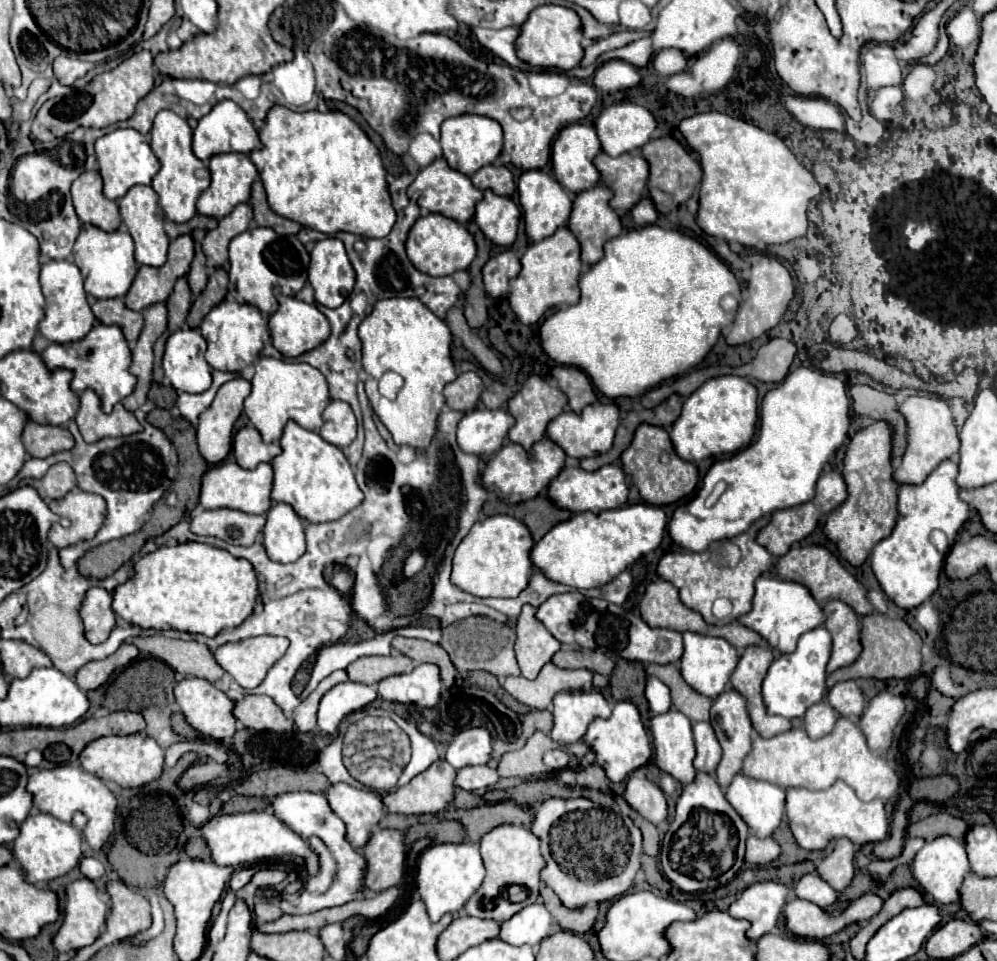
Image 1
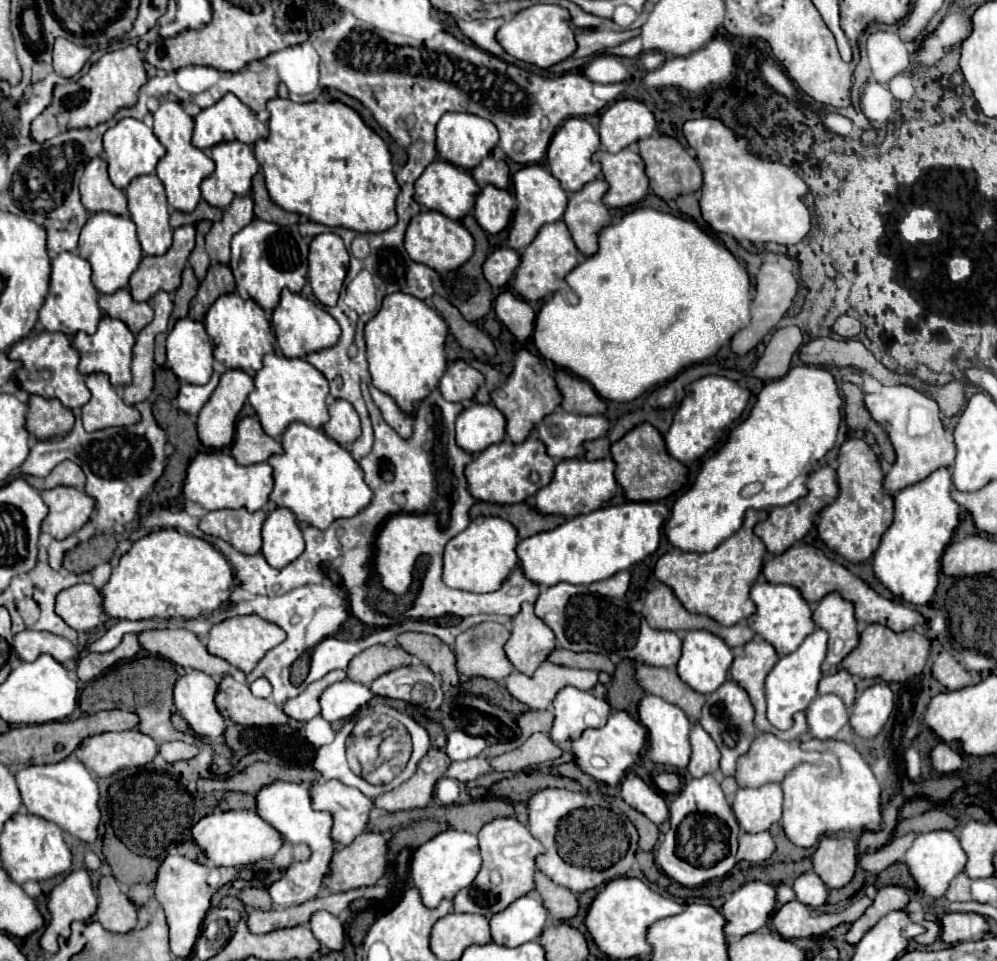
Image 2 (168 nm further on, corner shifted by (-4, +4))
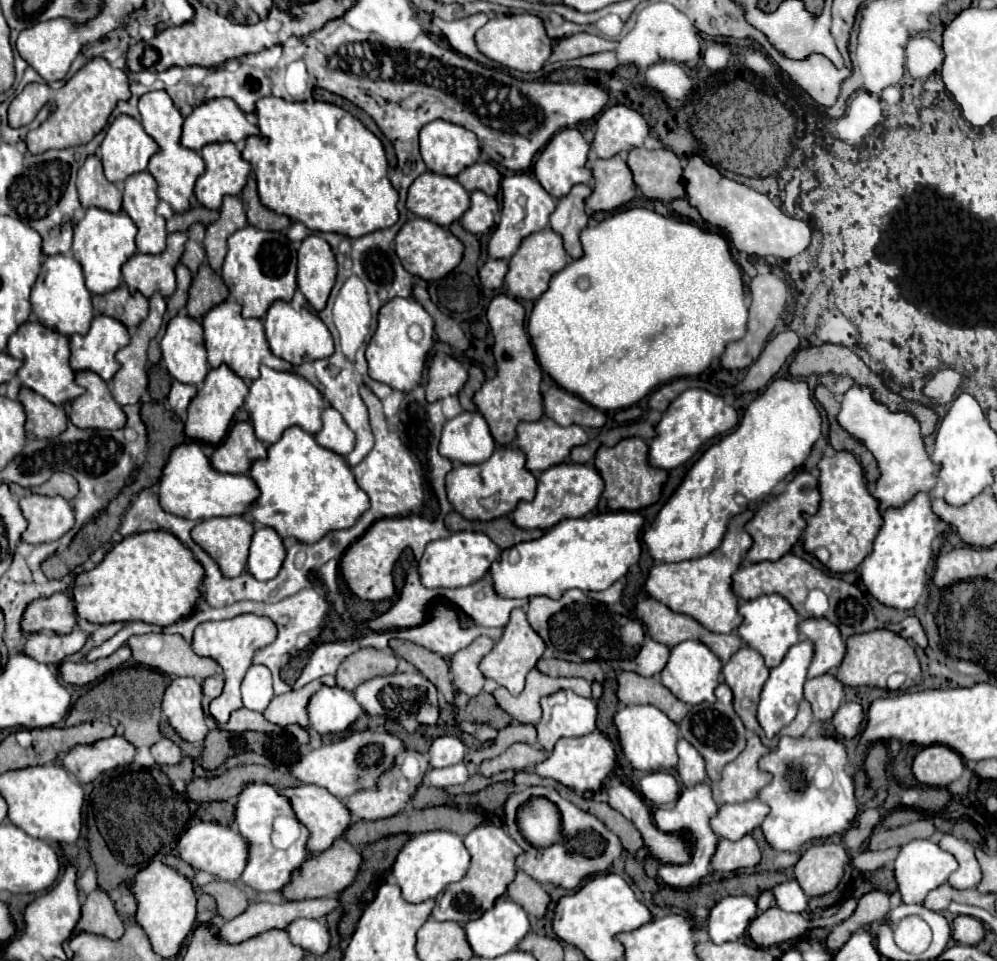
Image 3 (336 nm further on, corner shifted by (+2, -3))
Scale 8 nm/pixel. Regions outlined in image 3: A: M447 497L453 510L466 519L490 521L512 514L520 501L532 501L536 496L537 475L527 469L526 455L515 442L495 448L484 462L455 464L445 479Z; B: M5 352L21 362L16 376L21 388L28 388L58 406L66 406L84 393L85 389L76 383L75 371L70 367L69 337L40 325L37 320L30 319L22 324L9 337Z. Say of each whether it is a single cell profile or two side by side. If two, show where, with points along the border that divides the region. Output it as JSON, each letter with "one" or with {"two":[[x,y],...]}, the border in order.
{"A":"one","B":"one"}

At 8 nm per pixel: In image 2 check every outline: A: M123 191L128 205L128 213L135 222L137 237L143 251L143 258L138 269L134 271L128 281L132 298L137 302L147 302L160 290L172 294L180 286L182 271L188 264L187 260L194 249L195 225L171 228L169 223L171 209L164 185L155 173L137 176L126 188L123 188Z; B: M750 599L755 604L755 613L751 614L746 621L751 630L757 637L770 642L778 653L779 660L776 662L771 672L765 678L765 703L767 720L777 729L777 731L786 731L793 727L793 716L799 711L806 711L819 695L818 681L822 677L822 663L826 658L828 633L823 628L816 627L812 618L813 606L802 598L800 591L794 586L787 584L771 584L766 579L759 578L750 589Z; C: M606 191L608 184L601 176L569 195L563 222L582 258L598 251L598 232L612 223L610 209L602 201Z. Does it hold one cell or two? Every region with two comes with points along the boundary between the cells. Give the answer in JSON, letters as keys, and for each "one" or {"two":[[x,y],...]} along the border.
{"A":{"two":[[173,229],[172,242],[168,249],[159,255],[143,255]]},"B":{"two":[[817,628],[794,651],[779,657]]},"C":"one"}

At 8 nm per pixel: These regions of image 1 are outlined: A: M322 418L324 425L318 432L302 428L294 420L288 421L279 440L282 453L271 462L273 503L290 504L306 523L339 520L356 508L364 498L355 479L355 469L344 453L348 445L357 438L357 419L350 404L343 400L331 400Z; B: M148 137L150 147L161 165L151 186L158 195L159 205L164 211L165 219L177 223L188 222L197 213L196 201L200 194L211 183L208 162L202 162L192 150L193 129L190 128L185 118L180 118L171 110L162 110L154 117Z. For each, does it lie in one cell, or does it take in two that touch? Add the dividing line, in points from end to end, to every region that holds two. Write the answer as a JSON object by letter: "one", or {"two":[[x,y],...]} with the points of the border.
{"A":{"two":[[318,432],[323,439],[343,450]]},"B":"one"}

